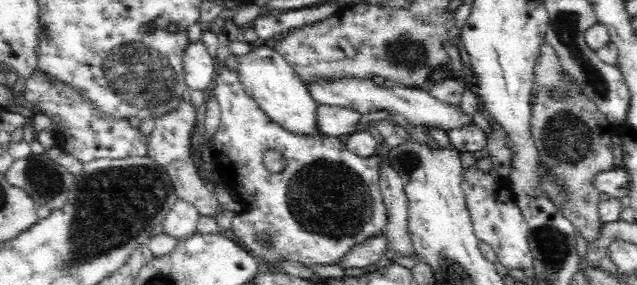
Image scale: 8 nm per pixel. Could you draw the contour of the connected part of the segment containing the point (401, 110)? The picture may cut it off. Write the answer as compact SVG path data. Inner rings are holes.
M357 78L338 80L338 82L316 82L308 86L308 89L318 105L350 107L361 115L376 110L386 110L392 115L406 118L414 126L429 126L429 128L439 128L444 131L462 130L475 124L472 114L464 112L461 106L442 101L427 90L406 88L400 85L381 87L372 80L357 80Z

